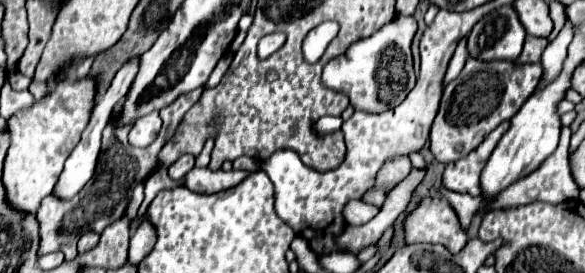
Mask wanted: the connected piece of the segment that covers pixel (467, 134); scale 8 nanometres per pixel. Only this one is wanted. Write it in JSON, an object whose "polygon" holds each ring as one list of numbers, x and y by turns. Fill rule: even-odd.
{"polygon":[[468,59,462,73,444,87,440,109,438,109,438,115,434,119,432,131,430,131,430,151,432,151,432,155,440,163,452,163,452,161,458,161,458,159,466,157,474,147,478,147,484,141,484,137,490,131,494,131,502,121,508,121,518,113,522,103,534,93,536,85,540,81,540,75,542,75,542,65,540,63,514,67,512,61,490,61,490,63,486,63,486,61,480,61,480,59]]}

